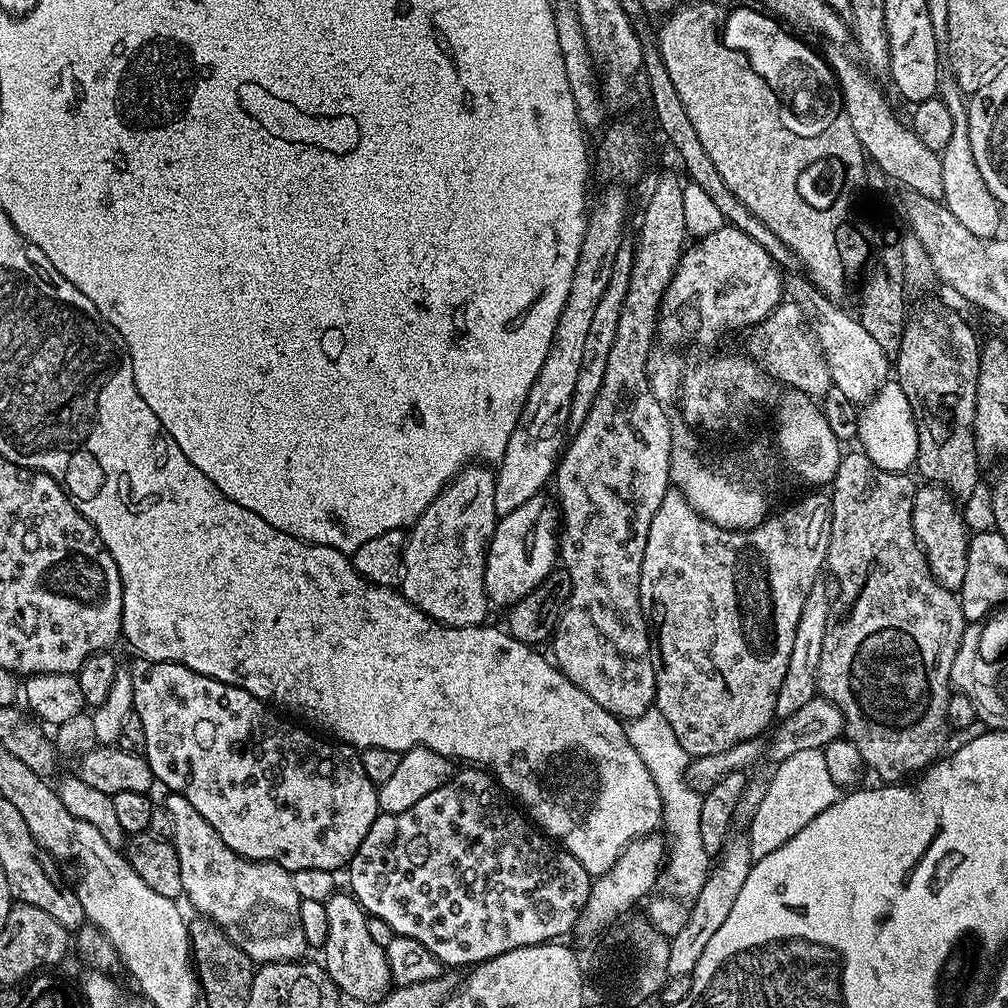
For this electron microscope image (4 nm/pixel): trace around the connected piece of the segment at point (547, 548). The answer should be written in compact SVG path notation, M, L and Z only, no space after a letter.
M543 495L530 498L526 506L518 506L510 514L499 517L496 530L488 541L488 550L484 557L484 585L489 601L493 605L511 606L526 598L530 590L534 590L544 581L558 564L558 512L555 507L544 508Z

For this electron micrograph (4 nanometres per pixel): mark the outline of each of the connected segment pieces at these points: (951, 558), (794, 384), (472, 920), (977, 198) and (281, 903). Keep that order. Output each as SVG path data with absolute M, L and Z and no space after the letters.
M924 482L917 487L916 497L912 499L912 521L916 540L928 559L928 569L942 586L959 590L962 578L966 578L966 554L970 531L964 525L964 516L956 509L957 501L947 488L933 482Z
M781 302L757 324L760 325L753 330L752 337L748 340L749 350L747 349L757 365L763 366L769 373L772 371L774 375L781 376L790 384L788 386L791 389L803 392L809 398L823 397L833 387L830 366L823 356L823 350L812 335L799 305Z
M476 766L470 767L472 768L464 768L461 772L459 769L445 784L438 786L438 790L426 794L426 798L418 798L418 802L414 802L410 810L386 812L377 816L366 838L362 838L362 846L358 846L358 850L353 854L346 868L348 880L352 883L351 895L356 897L365 913L369 917L386 922L395 935L409 936L419 944L426 946L444 966L448 964L476 966L515 948L559 941L567 932L569 935L575 929L576 919L586 906L588 896L592 892L593 877L589 876L582 862L578 862L574 854L564 851L563 848L553 843L539 827L534 826L533 821L523 811L515 812L512 809L513 801L487 771Z
M944 78L940 81L938 98L950 110L950 118L954 118L954 130L950 133L950 142L946 142L944 151L939 153L940 160L940 184L944 187L942 203L958 218L966 229L970 230L977 238L990 239L1000 231L1000 215L1002 209L1000 203L990 194L978 166L974 162L974 149L970 147L968 137L968 105L965 93L960 91L956 81Z
M168 792L165 797L162 804L170 821L170 839L182 866L182 886L186 900L200 911L197 913L201 917L214 921L257 965L300 960L303 952L309 951L310 945L304 933L304 923L300 921L302 901L294 888L293 873L287 872L281 864L275 864L272 860L247 860L239 856L222 842L218 830L214 830L214 826L210 826L210 822L206 822L206 818L202 818L184 796Z

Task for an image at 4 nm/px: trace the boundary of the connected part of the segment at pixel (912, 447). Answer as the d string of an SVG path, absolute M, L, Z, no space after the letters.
M886 382L875 396L859 409L854 432L860 435L859 447L870 460L887 472L907 473L920 455L921 429L910 402L898 382Z

